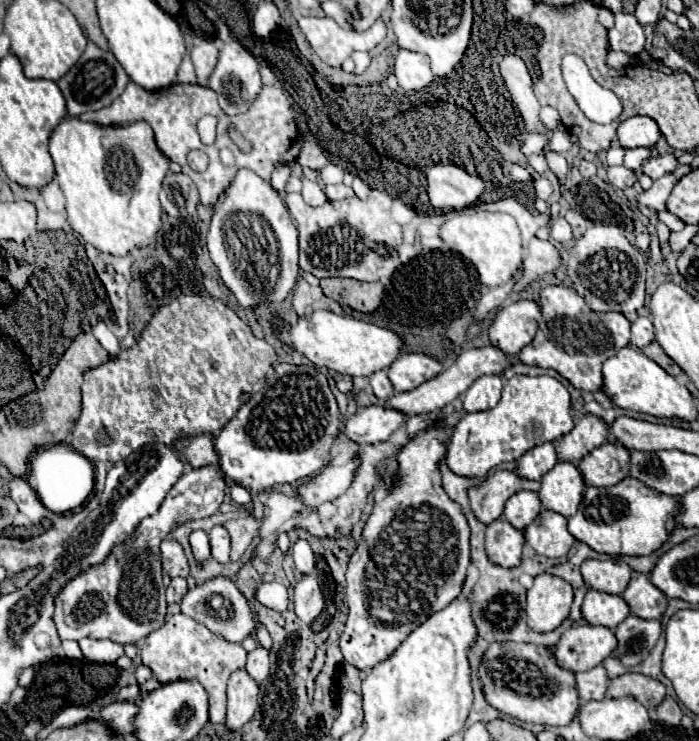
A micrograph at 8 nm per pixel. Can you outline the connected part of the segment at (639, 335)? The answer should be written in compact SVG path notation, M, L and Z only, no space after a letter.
M641 316L631 324L631 346L645 348L649 342L653 342L653 336L655 336L655 328L649 318Z

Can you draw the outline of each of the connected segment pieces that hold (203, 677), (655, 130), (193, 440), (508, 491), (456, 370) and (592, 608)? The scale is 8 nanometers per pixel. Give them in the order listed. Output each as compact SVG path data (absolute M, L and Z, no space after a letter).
M185 614L171 616L159 630L151 632L143 646L141 646L141 662L151 670L151 678L159 684L175 682L175 680L197 680L207 696L209 696L209 720L213 724L225 722L225 708L227 708L227 680L233 672L245 668L245 656L241 644L225 642L223 638L209 632L203 624L195 622Z
M633 116L619 124L617 136L623 148L653 148L661 138L661 130L649 116Z
M211 434L181 438L179 442L173 444L173 448L193 468L201 468L201 466L209 466L209 464L215 464L217 462L217 450L215 450L213 436Z
M493 472L489 474L479 486L469 488L469 504L473 508L473 514L483 524L491 524L503 514L503 506L519 490L539 490L539 482L523 480L515 472Z
M481 346L481 348L469 348L465 350L455 362L451 368L443 370L439 376L435 376L433 380L421 384L419 388L411 390L411 392L403 392L403 394L395 394L391 400L387 400L383 406L387 408L397 408L401 412L405 412L407 416L413 416L413 414L423 414L423 412L439 412L445 404L453 402L455 398L459 398L479 376L485 376L485 374L501 374L505 372L507 368L511 368L513 362L509 358L509 354L501 352L499 348L493 348L493 346Z
M589 588L581 604L581 614L591 626L605 626L609 630L615 630L617 624L621 624L631 612L621 596Z

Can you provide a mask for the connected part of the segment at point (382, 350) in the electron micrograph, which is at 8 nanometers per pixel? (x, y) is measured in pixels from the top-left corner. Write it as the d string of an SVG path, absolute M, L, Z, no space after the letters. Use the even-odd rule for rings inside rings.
M319 310L311 318L299 318L297 324L275 324L279 338L305 354L315 366L325 366L347 376L371 376L377 370L387 370L401 356L401 338L389 330L353 316L337 315Z

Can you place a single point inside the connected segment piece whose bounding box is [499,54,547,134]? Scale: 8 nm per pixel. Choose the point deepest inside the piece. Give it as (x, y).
(517, 79)

